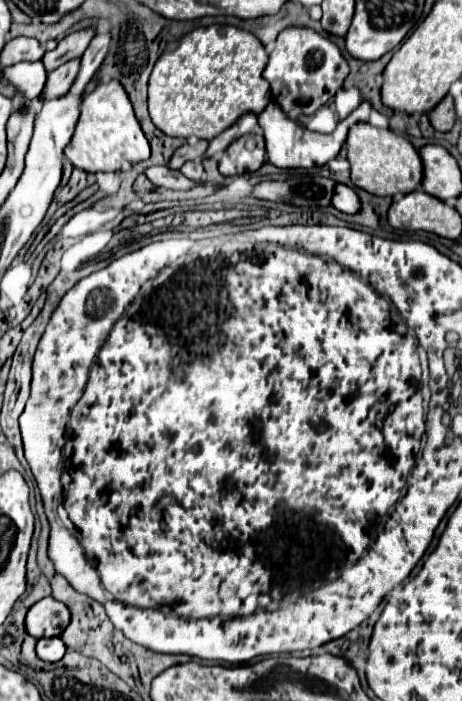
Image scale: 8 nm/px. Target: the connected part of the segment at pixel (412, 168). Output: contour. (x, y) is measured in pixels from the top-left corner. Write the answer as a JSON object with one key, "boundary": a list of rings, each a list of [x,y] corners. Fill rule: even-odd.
{"boundary":[[[369,123],[353,125],[345,147],[351,163],[351,181],[355,187],[365,189],[377,197],[393,197],[397,193],[405,195],[421,187],[423,163],[417,149],[405,137],[395,135],[391,129],[377,129]]]}

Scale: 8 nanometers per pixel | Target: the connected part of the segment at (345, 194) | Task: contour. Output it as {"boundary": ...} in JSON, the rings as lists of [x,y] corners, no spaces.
{"boundary":[[[339,183],[339,185],[335,187],[335,193],[333,193],[333,207],[339,209],[341,213],[355,215],[355,213],[359,213],[359,209],[361,209],[361,201],[359,201],[357,193],[355,193],[351,187]]]}

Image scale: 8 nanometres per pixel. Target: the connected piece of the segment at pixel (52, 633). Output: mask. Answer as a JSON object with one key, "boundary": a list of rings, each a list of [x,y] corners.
{"boundary":[[[53,597],[37,601],[27,613],[27,633],[35,639],[57,637],[69,625],[69,609],[63,603],[57,603]]]}

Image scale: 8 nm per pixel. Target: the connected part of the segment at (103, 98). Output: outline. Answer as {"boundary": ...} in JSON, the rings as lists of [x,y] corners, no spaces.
{"boundary":[[[109,81],[105,85],[97,85],[95,91],[85,95],[81,103],[81,115],[75,127],[75,133],[65,147],[67,159],[87,173],[99,171],[119,171],[123,161],[139,163],[149,159],[149,143],[143,135],[139,121],[133,113],[131,101],[125,95],[125,89],[117,81]]]}

